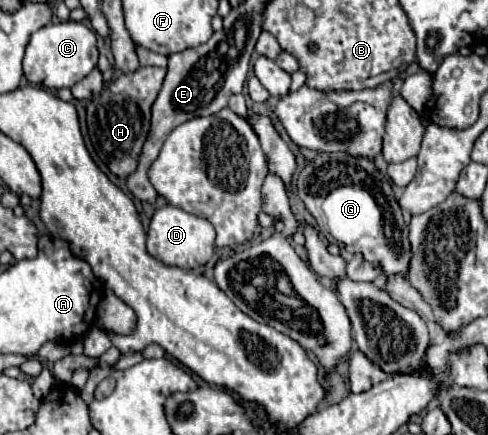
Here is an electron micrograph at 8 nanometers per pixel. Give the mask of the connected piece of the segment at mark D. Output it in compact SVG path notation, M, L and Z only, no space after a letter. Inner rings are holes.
M162 206L150 218L150 228L146 236L146 252L166 266L176 266L182 270L194 270L204 266L214 254L214 226L200 216L188 214L176 206Z

